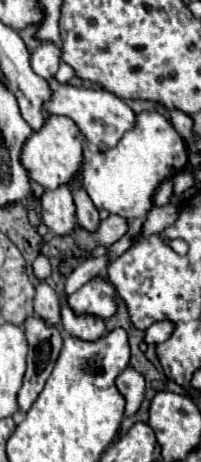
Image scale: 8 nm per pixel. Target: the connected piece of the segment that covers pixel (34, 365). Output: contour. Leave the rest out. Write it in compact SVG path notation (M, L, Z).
M39 316L27 318L23 324L27 342L29 342L29 354L27 354L27 372L23 378L23 388L19 392L19 408L21 412L27 412L35 398L41 394L55 360L61 352L63 338L61 338L61 326L47 324Z

